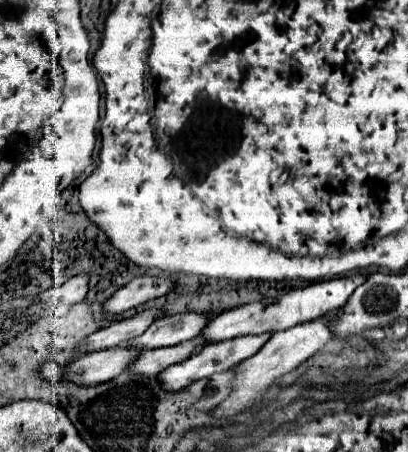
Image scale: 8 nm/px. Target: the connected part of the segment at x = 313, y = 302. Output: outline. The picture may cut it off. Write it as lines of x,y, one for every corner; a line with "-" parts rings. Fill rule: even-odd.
355,273
355,275
349,275
349,277
339,277
339,279
329,279
329,281
315,281
315,283
309,283
305,287
291,289
289,293
279,295
279,297
263,297
261,301
241,305
241,307
223,311
221,315
213,317
209,321
209,325
203,329
203,335
209,341
215,343
215,341
231,339
231,337
237,337
237,335
283,331
283,329
289,329
293,325
319,319
319,317
323,317
327,313
331,313
333,309
339,309
341,305
345,305
345,301
349,301
353,291
359,285
363,285
365,279
367,279
367,273

